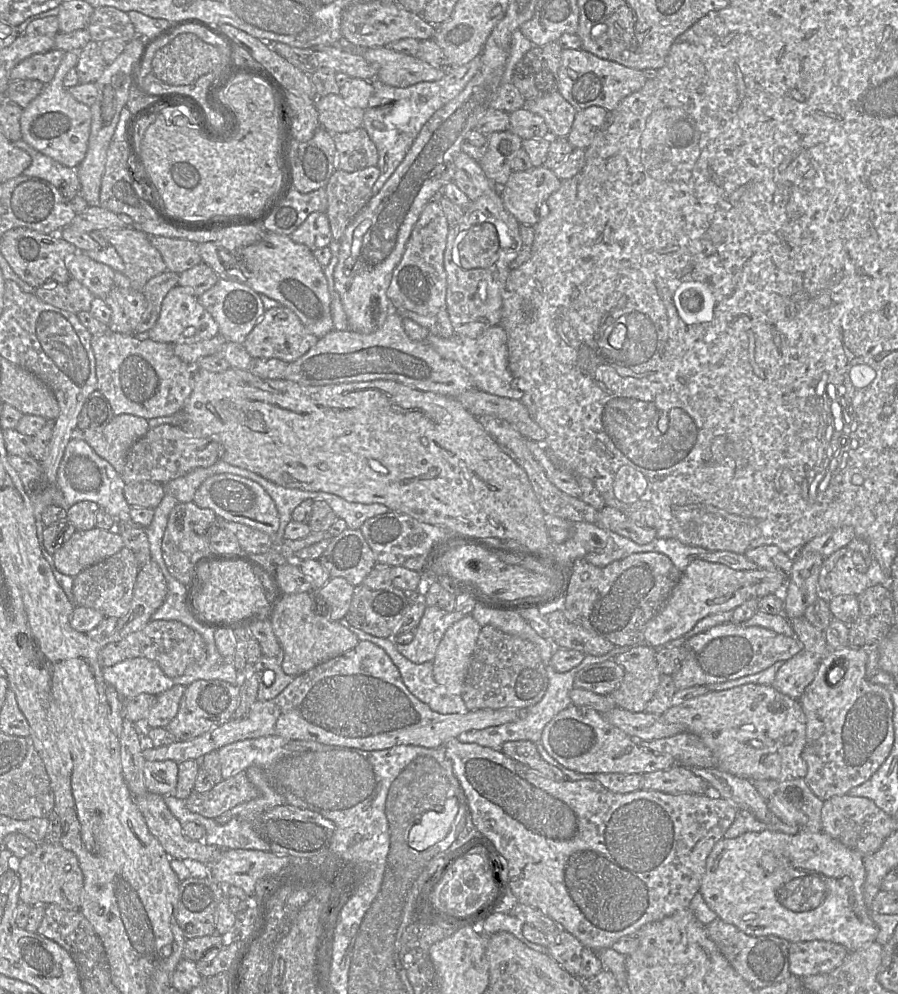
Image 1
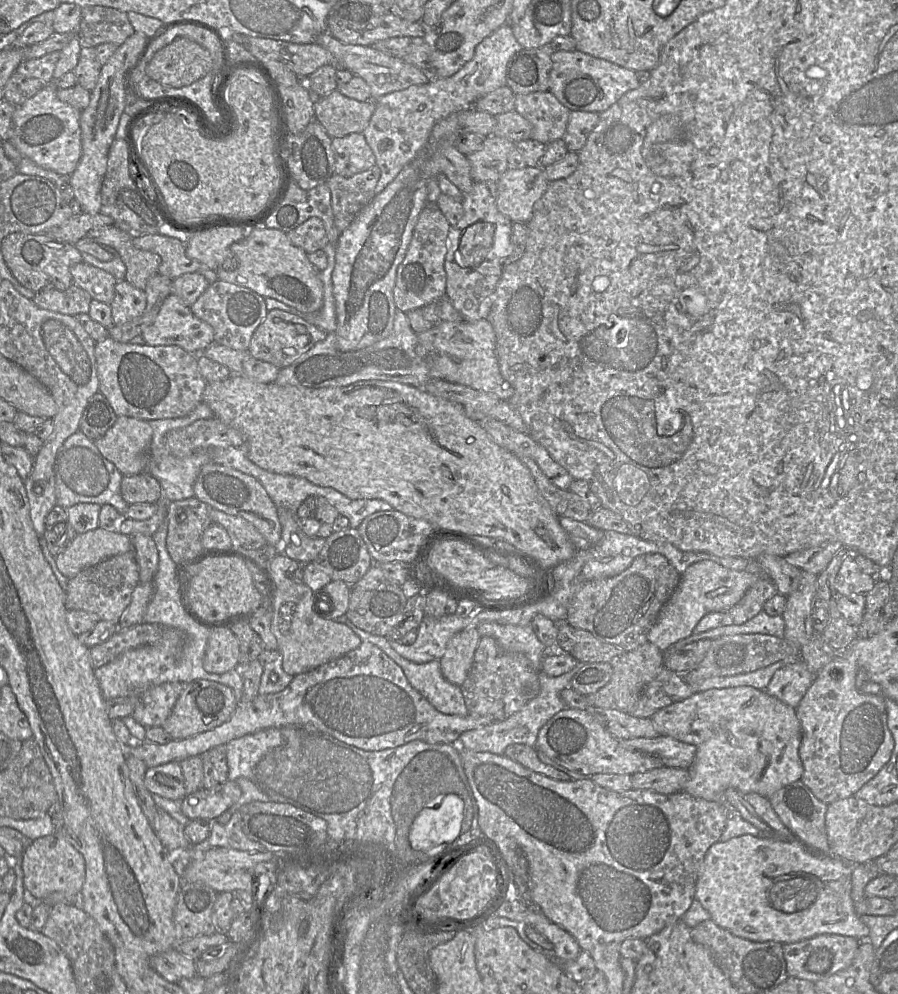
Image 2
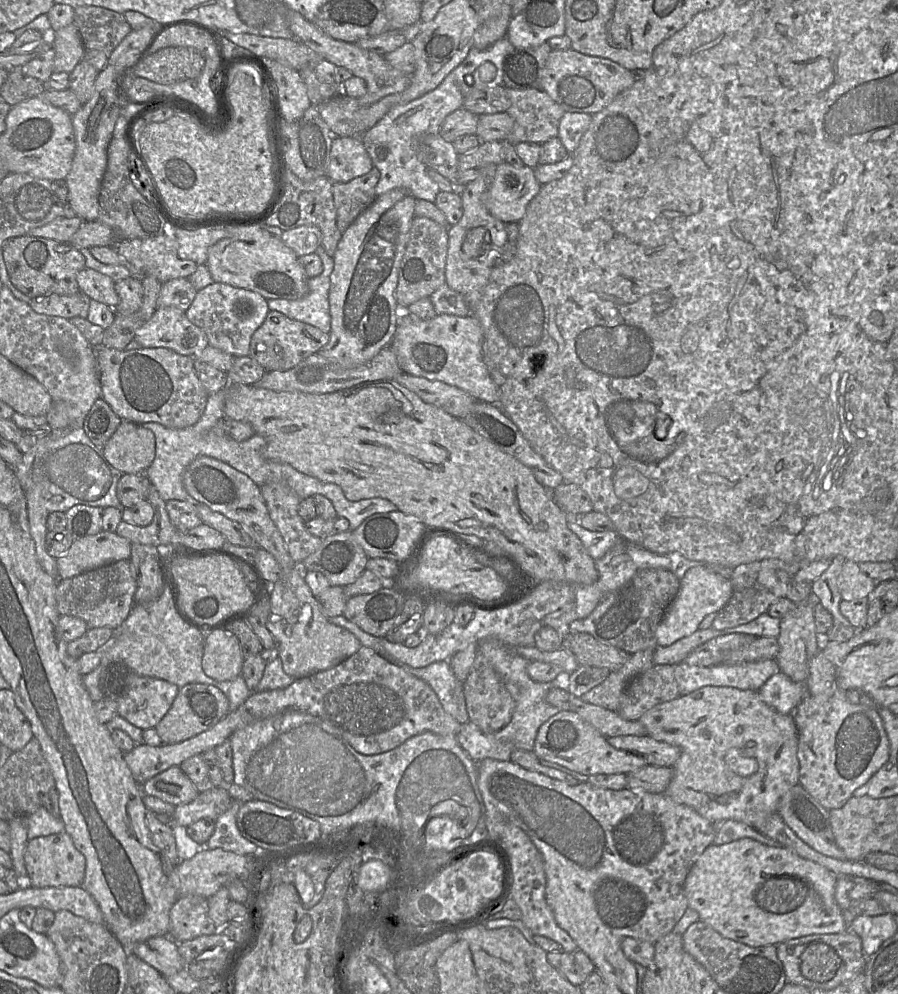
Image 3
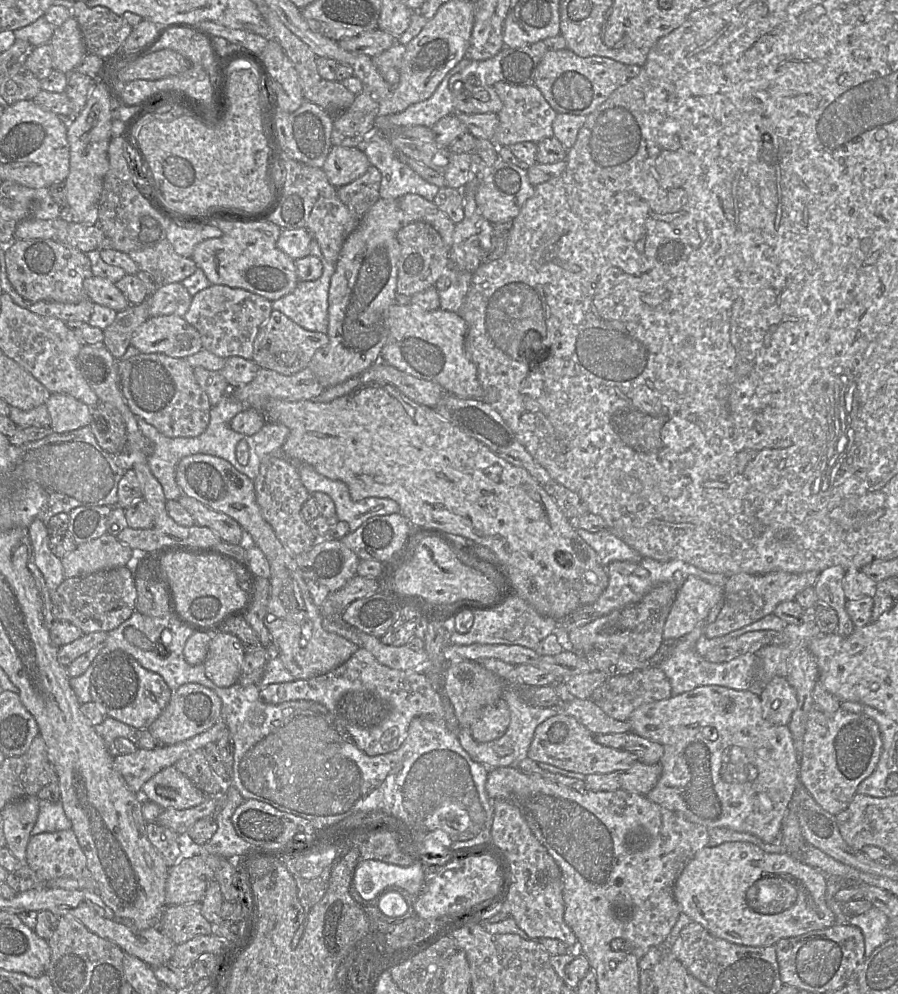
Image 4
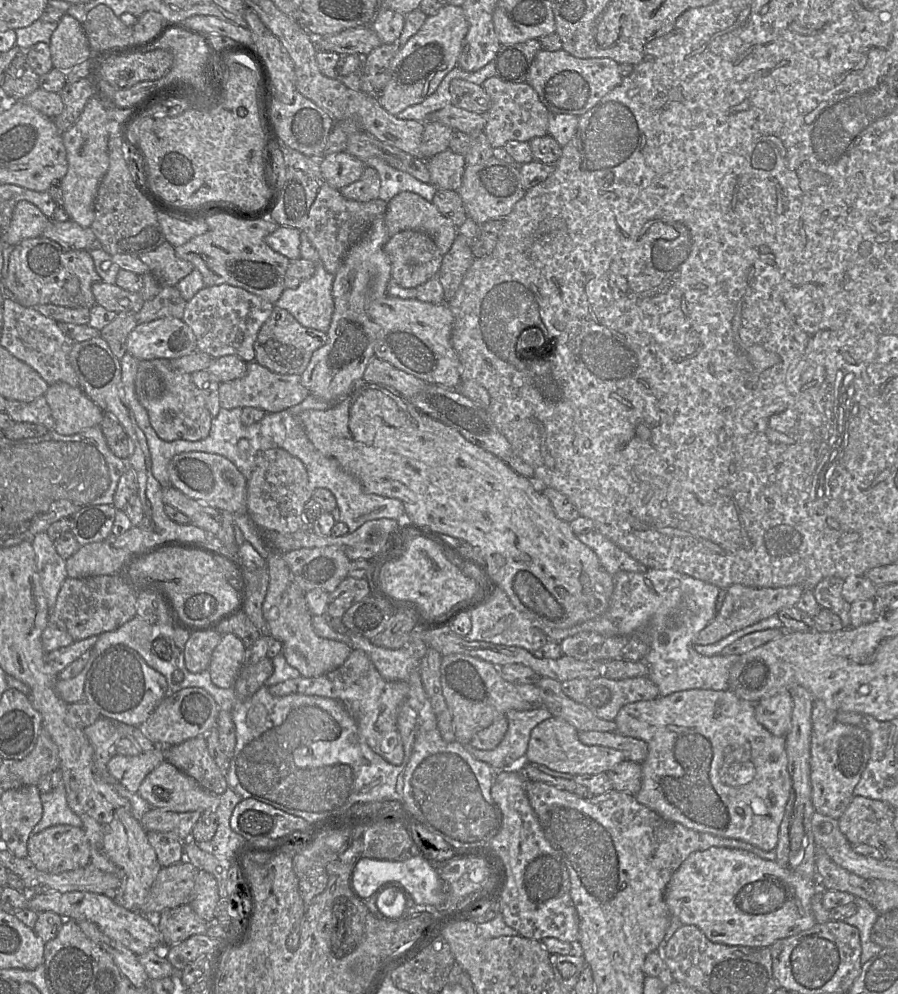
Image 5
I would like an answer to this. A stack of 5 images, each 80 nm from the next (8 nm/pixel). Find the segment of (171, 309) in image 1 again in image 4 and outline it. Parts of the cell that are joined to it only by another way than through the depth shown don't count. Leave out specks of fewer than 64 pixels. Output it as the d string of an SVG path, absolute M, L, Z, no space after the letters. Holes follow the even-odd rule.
M176 315L150 317L133 333L131 345L140 353L162 353L173 358L183 359L203 349L199 332L183 317Z

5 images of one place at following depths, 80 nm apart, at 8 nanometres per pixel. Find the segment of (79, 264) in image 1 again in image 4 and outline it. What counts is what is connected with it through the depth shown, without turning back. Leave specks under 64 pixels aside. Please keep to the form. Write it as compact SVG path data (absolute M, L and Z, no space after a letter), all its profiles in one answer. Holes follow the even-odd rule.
M91 276L83 282L83 288L88 298L95 304L108 307L116 312L130 306L123 293L106 278Z

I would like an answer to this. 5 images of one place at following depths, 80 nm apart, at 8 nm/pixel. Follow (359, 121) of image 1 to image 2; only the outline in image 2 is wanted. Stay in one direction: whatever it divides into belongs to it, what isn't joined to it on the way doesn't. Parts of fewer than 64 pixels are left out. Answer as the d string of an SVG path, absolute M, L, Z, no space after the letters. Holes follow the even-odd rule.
M338 89L315 100L315 119L331 138L362 133L375 111L375 101L360 102L341 94Z

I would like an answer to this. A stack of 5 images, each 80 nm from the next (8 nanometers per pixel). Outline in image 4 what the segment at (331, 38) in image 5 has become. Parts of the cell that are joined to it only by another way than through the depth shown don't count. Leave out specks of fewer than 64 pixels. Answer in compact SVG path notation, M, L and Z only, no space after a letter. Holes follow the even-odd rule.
M376 29L343 39L338 43L341 48L348 52L364 54L372 58L391 48L397 43L397 38L387 32Z

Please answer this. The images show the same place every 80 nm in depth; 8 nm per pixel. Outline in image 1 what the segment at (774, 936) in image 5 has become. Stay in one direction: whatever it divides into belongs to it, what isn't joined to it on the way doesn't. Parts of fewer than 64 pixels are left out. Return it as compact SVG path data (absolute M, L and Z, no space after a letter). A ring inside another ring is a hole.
M771 830L745 832L736 838L722 838L714 845L706 860L706 869L701 881L699 893L701 893L708 907L716 913L719 919L734 925L747 935L754 937L774 935L790 943L823 940L840 944L849 952L853 952L861 948L864 944L875 942L879 932L878 926L871 918L871 911L865 904L864 882L866 872L863 858L864 856L860 853L849 849L823 831L812 833L806 830L800 830L796 834L787 834Z

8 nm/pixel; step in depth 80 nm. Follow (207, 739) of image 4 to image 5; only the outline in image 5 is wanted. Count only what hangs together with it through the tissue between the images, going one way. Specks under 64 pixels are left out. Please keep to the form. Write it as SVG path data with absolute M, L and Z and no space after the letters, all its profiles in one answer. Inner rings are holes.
M165 750L141 752L136 756L113 754L107 764L110 776L131 793L137 793L144 778L165 761Z

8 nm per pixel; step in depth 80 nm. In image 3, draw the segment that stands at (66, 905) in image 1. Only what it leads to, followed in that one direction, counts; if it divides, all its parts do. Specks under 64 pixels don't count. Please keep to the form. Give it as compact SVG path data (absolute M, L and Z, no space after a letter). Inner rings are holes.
M65 832L39 836L27 842L24 852L26 882L35 888L82 886L85 878L86 859L75 847L71 837Z

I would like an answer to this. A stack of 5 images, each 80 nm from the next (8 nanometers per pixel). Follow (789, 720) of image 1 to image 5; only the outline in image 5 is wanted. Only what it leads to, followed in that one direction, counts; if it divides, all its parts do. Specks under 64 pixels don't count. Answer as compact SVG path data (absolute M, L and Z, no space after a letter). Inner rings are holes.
M691 689L675 692L668 696L659 696L654 700L627 704L620 709L614 722L616 723L616 733L643 740L648 745L648 755L641 763L642 785L635 795L640 804L650 808L663 819L679 823L698 833L709 833L722 838L741 840L764 851L771 851L776 848L780 824L792 787L791 776L788 772L786 737L774 736L756 720L755 703L739 698L729 689Z

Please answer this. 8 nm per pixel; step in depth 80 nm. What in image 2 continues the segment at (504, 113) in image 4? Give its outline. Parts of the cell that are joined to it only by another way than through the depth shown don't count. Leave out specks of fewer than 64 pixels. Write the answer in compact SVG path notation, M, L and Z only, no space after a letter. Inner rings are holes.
M550 91L517 94L515 111L531 123L531 139L543 144L563 139L571 112Z

